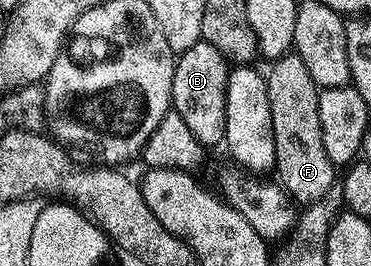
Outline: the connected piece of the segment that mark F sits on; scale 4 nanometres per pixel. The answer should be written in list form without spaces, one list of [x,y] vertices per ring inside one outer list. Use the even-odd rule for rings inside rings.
[[[296,53],[281,56],[267,71],[265,84],[271,101],[271,129],[275,133],[276,182],[297,205],[321,201],[335,180],[335,168],[323,149],[323,129],[319,125],[319,88],[307,73],[307,65]]]

